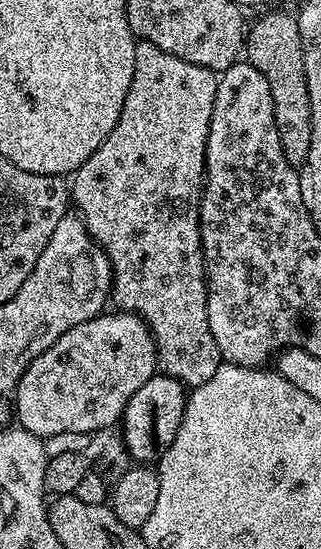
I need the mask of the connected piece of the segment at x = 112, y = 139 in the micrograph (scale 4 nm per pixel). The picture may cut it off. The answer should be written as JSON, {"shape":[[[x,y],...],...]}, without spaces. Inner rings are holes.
{"shape":[[[138,41],[135,44],[136,63],[132,83],[128,87],[128,95],[124,99],[124,111],[120,111],[120,119],[116,119],[116,127],[100,143],[96,151],[72,174],[68,188],[72,198],[72,205],[77,216],[86,224],[87,231],[94,236],[95,241],[101,245],[108,255],[110,266],[114,268],[114,288],[112,301],[119,310],[134,313],[154,336],[156,351],[158,352],[158,369],[165,376],[176,379],[187,387],[197,387],[208,383],[212,375],[216,375],[219,365],[223,364],[220,351],[216,347],[216,339],[212,339],[212,327],[208,327],[208,307],[206,306],[206,260],[202,254],[202,224],[198,218],[198,208],[202,203],[202,186],[206,183],[206,148],[208,147],[208,131],[212,123],[212,111],[216,99],[218,77],[204,67],[196,67],[196,63],[184,63],[184,59],[176,59],[176,55],[168,55],[168,51],[160,51],[147,41]]]}

